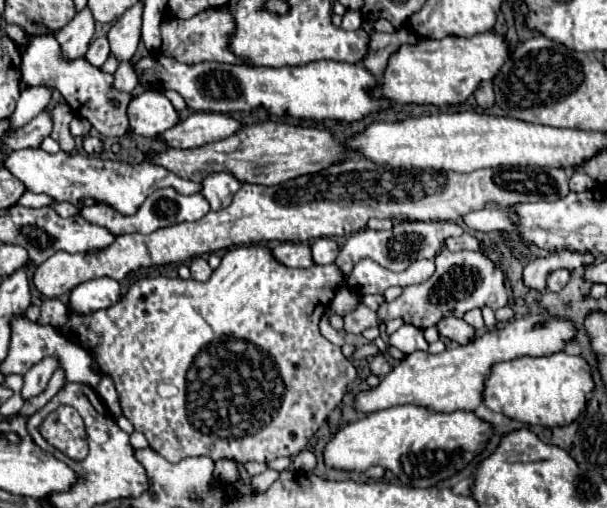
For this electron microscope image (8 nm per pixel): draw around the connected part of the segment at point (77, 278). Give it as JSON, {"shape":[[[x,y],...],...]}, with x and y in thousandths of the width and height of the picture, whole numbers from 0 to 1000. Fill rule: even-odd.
{"shape":[[[578,309],[545,329],[516,341],[476,352],[463,364],[414,364],[404,360],[390,384],[384,388],[381,404],[364,415],[344,415],[328,435],[315,439],[292,439],[288,447],[269,447],[245,463],[196,463],[183,486],[170,494],[143,494],[143,498],[107,498],[94,494],[74,518],[61,526],[58,561],[74,585],[97,585],[100,577],[114,577],[124,561],[160,549],[160,545],[183,545],[199,553],[213,533],[226,533],[229,526],[249,522],[272,522],[272,518],[301,518],[325,502],[351,498],[361,490],[374,490],[384,482],[414,482],[430,474],[479,474],[479,478],[509,478],[522,467],[562,467],[605,447],[611,427],[644,431],[644,435],[756,435],[763,423],[796,411],[802,404],[819,407],[845,407],[852,400],[871,396],[918,396],[937,380],[934,341],[928,333],[904,333],[904,329],[812,329],[812,333],[783,333],[776,341],[750,341],[750,337],[694,337],[694,333],[647,333],[641,325],[618,325],[601,309]]]}

